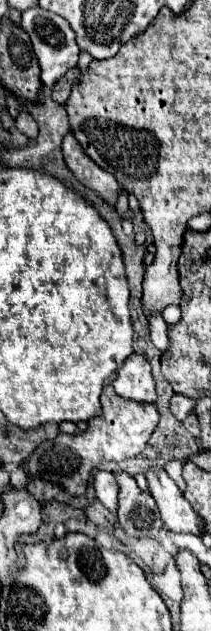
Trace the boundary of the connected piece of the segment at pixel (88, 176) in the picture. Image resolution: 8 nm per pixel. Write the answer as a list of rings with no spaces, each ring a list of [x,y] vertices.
[[[67,135],[63,139],[63,157],[65,157],[67,169],[75,175],[79,183],[89,187],[95,195],[99,195],[101,199],[107,199],[107,203],[115,207],[119,197],[119,183],[115,181],[113,175],[103,171],[85,155],[85,151],[81,149],[81,145],[73,135]]]

